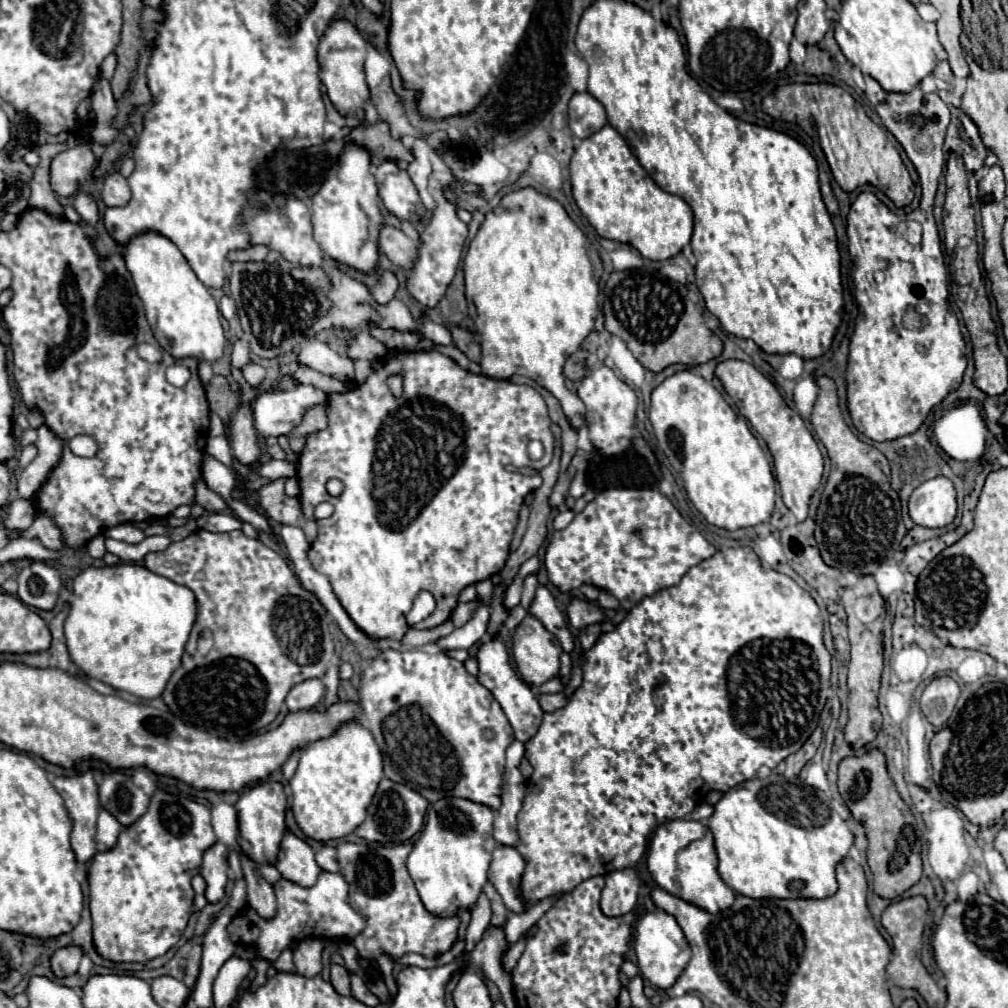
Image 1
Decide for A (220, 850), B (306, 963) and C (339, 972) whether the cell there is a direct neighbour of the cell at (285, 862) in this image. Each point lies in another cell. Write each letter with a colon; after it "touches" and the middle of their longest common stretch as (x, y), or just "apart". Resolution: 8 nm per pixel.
A: apart
B: apart
C: apart

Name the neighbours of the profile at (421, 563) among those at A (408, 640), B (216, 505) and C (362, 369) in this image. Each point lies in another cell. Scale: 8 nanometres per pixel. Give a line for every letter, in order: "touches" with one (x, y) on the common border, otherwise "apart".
A: touches (431, 627)
B: apart
C: touches (368, 375)

